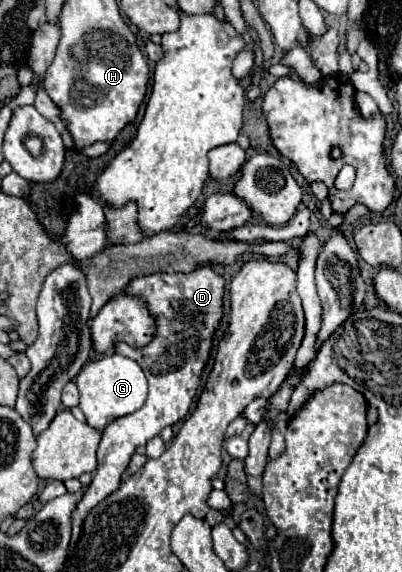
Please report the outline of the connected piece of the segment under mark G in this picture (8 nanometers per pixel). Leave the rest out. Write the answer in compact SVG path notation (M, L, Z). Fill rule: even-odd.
M112 354L106 356L98 362L90 362L86 364L78 378L76 378L78 390L80 390L80 410L86 416L86 422L92 428L104 430L112 420L132 414L136 410L140 410L146 402L148 396L148 384L146 384L146 376L140 368L138 362L122 356L122 354Z

